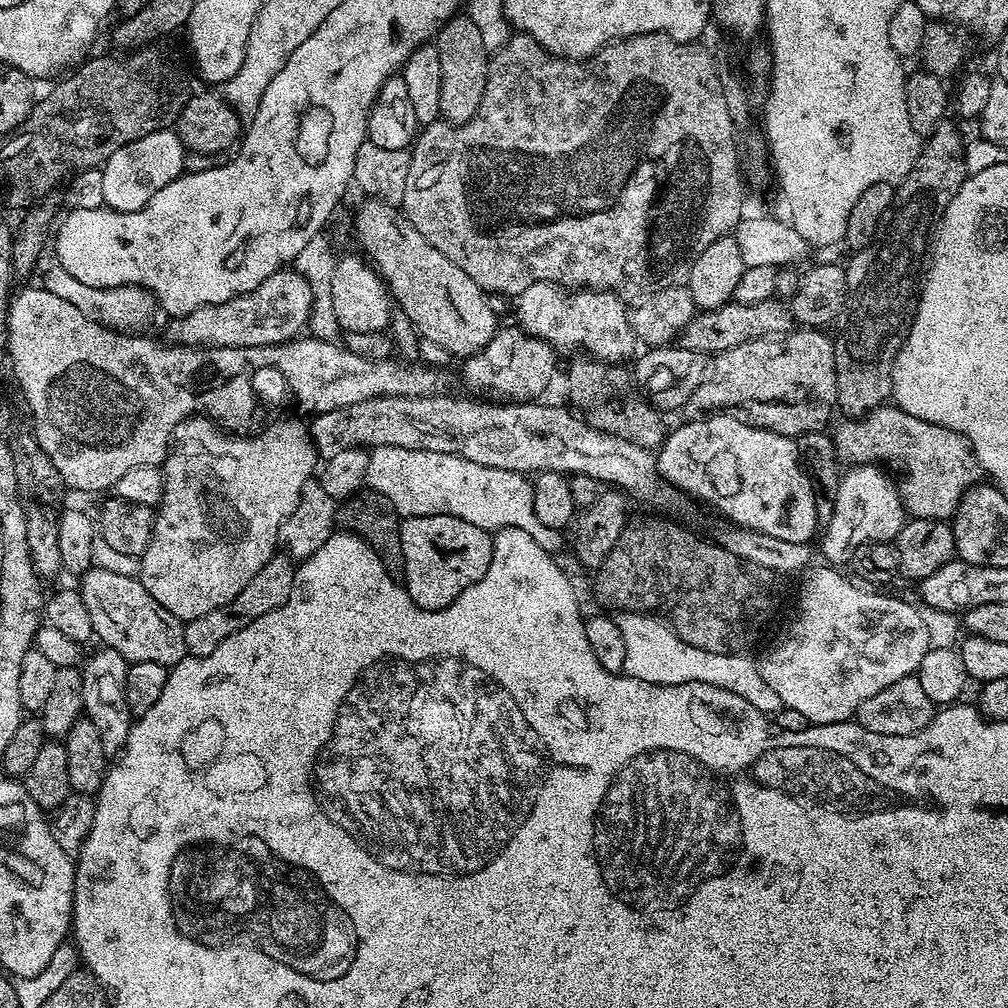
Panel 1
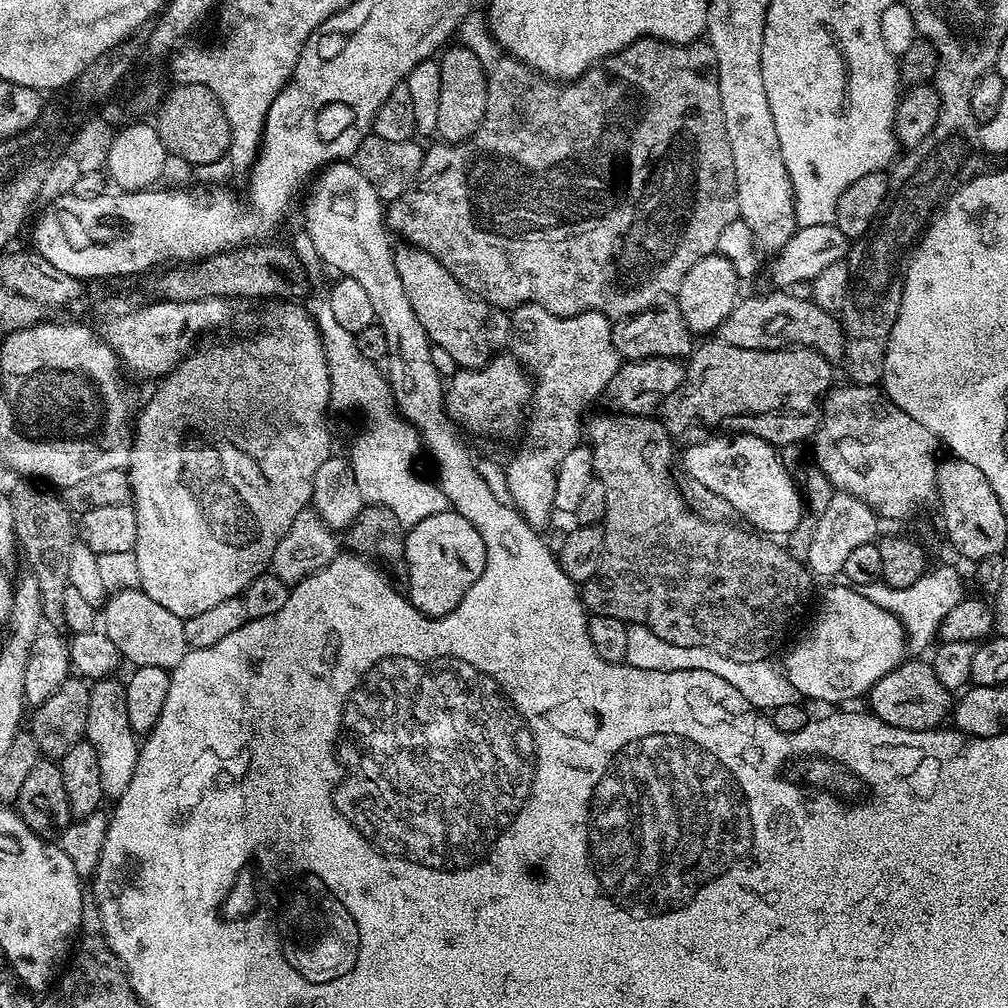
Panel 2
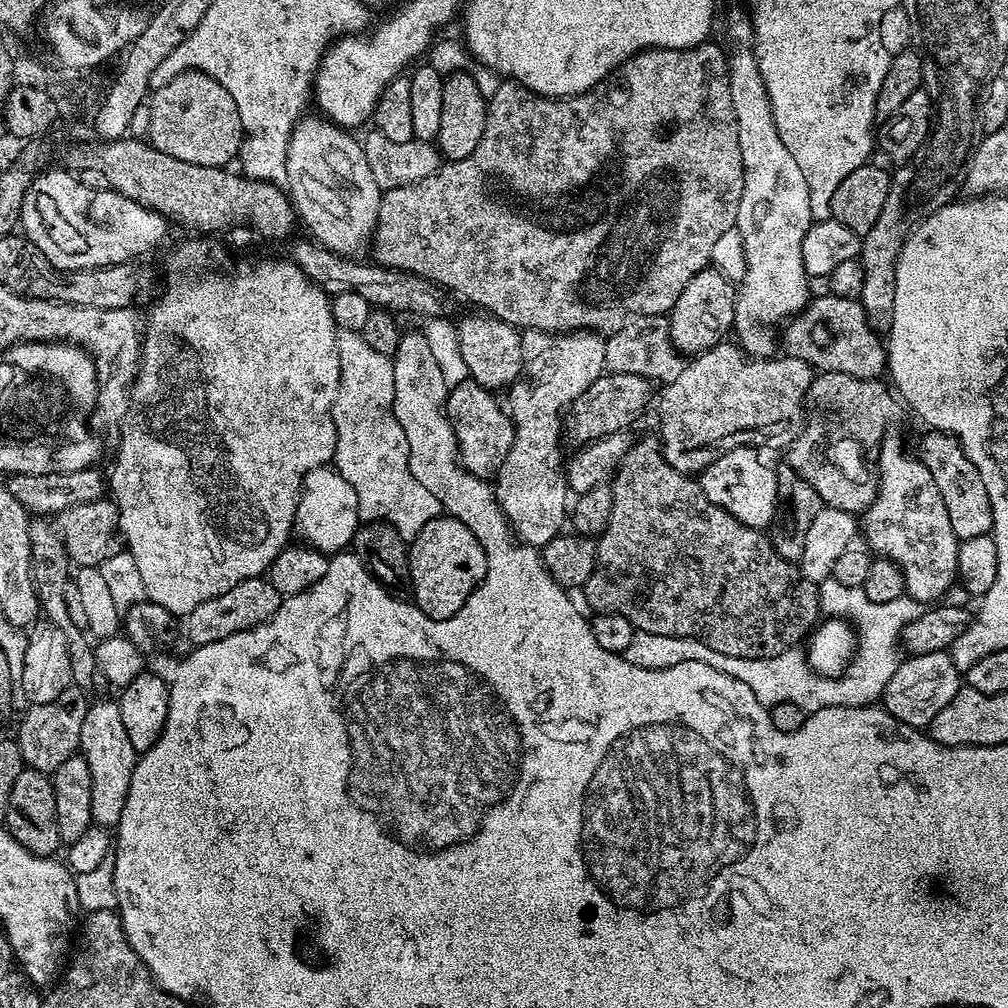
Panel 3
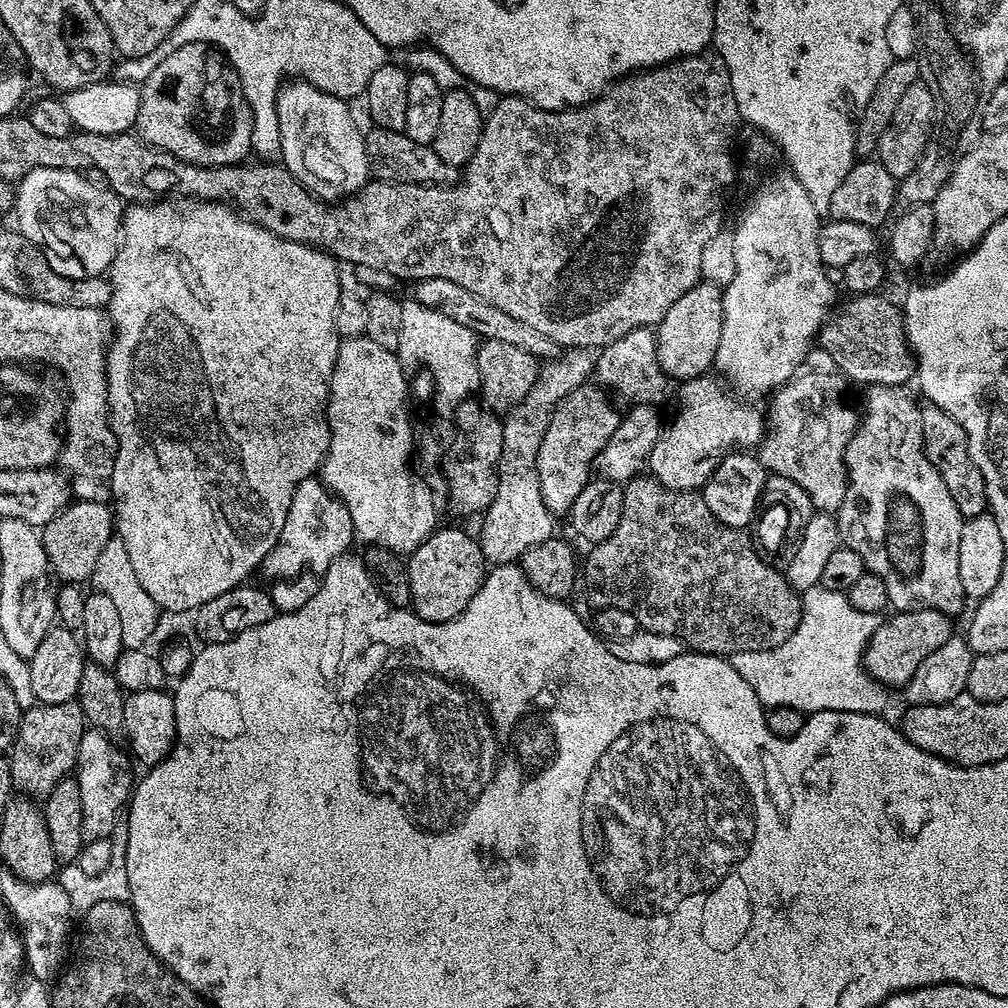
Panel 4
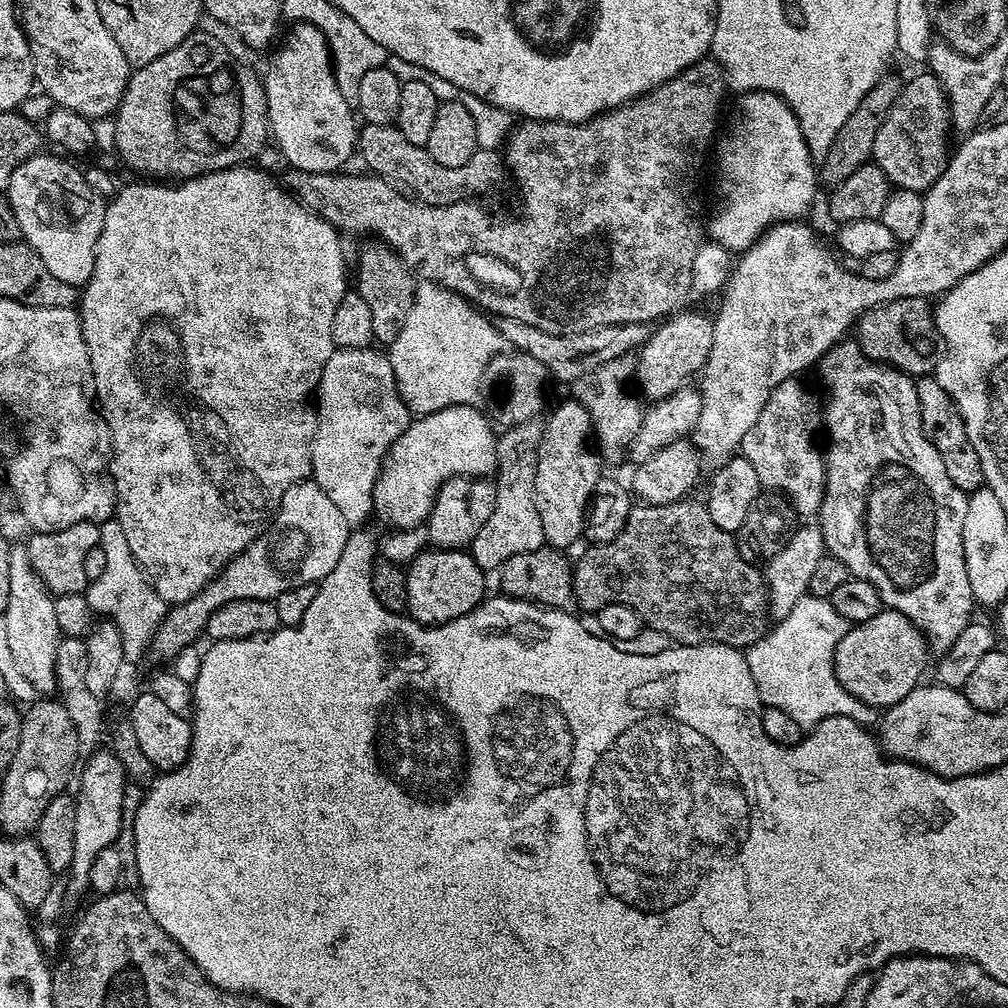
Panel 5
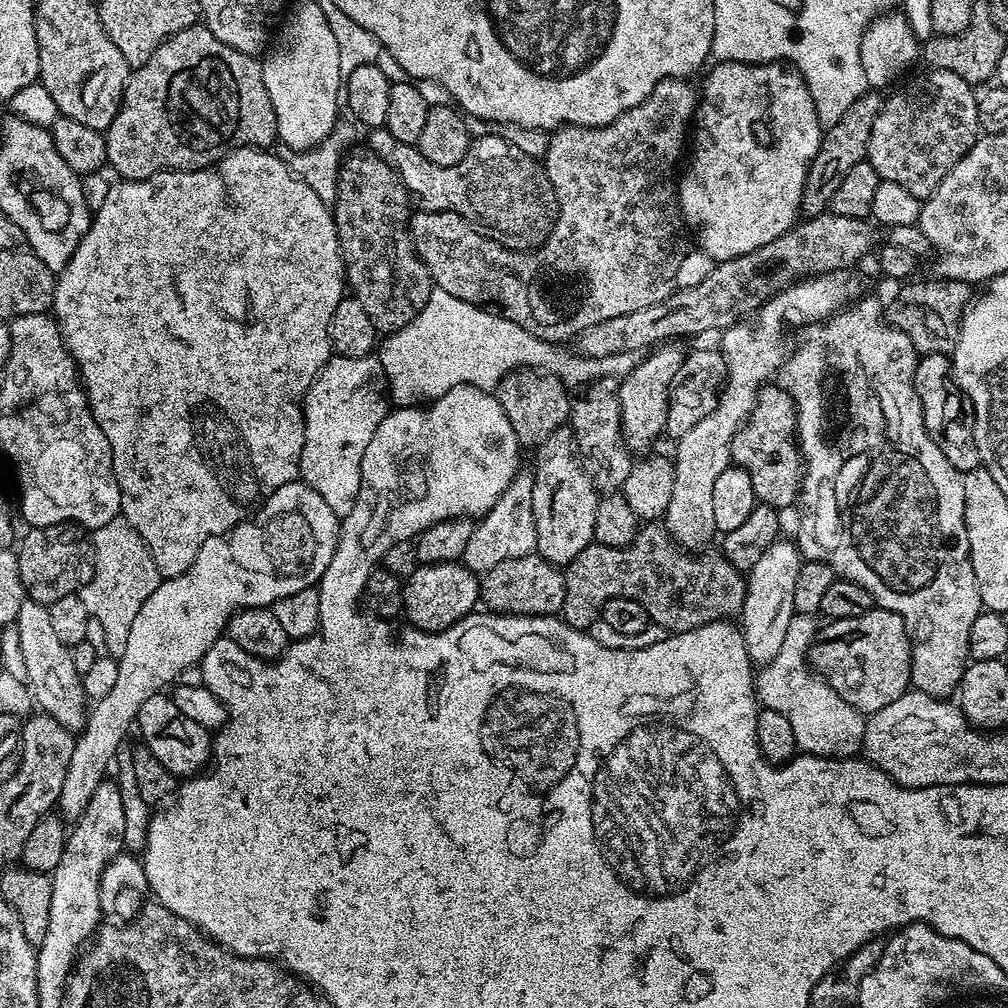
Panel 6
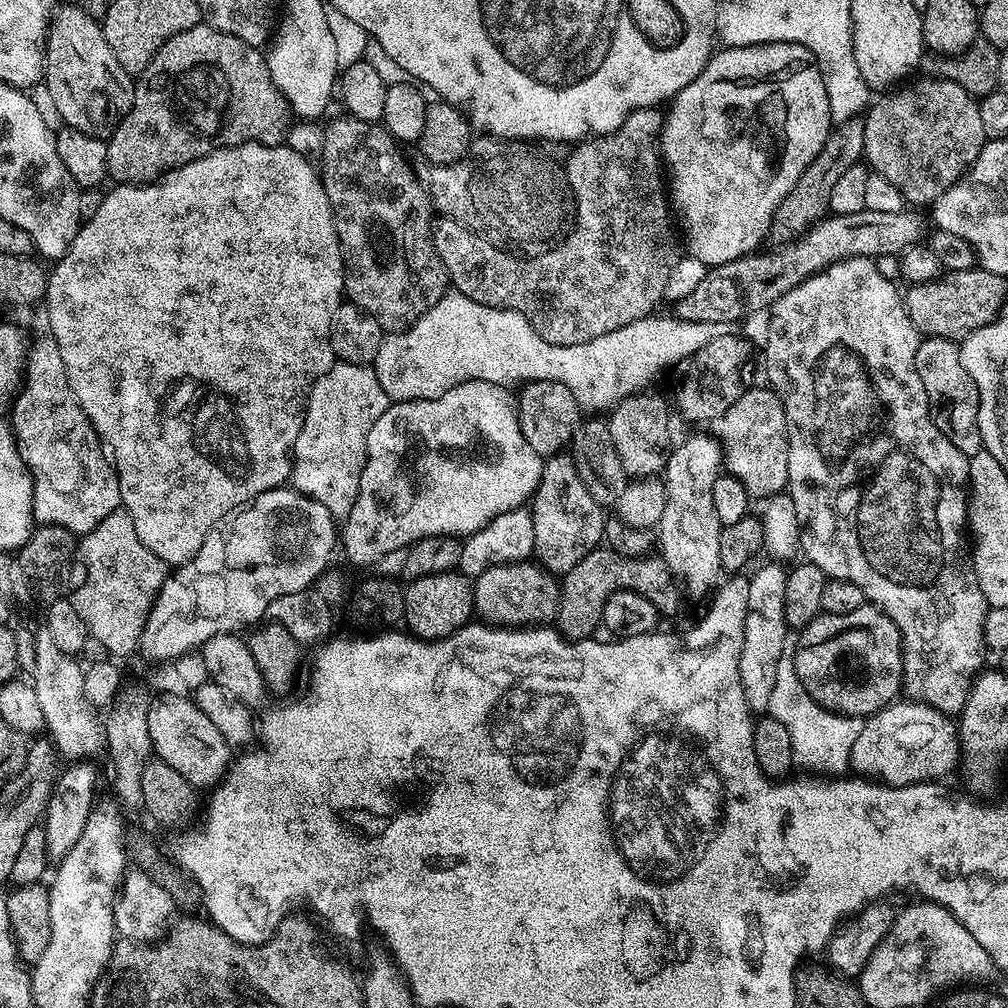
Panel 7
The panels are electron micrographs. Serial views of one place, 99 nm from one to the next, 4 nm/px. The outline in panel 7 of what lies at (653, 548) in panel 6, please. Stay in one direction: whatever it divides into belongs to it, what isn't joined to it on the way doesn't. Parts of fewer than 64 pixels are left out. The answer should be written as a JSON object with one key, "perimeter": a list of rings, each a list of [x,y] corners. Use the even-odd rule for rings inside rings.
{"perimeter":[[[607,546],[595,548],[574,570],[562,578],[560,584],[560,605],[554,621],[561,636],[569,642],[589,639],[604,619],[604,607],[615,592],[637,592],[650,602],[665,617],[672,616],[682,601],[682,592],[677,581],[663,559],[633,558],[613,552]]]}

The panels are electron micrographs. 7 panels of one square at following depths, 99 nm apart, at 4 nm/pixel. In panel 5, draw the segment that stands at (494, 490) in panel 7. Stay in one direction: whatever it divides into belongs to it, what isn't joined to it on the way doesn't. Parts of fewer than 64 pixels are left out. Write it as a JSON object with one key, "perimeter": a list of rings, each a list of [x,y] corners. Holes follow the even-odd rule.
{"perimeter":[[[456,404],[454,407],[417,417],[409,423],[407,430],[391,444],[375,482],[372,503],[377,518],[379,516],[380,519],[389,521],[392,524],[390,526],[398,530],[421,527],[432,512],[433,502],[445,481],[454,476],[484,478],[495,471],[498,438],[488,422],[489,417],[486,414],[485,417],[478,409],[475,405]]]}

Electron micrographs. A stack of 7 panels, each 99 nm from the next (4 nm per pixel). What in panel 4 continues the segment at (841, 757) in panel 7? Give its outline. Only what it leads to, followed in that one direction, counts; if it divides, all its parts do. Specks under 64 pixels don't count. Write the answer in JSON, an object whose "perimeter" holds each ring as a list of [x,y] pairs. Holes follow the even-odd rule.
{"perimeter":[[[819,586],[802,594],[802,615],[794,634],[770,650],[742,650],[730,657],[734,670],[750,682],[765,709],[790,706],[811,714],[822,710],[881,715],[889,689],[864,671],[864,651],[878,617],[854,610],[847,595]]]}

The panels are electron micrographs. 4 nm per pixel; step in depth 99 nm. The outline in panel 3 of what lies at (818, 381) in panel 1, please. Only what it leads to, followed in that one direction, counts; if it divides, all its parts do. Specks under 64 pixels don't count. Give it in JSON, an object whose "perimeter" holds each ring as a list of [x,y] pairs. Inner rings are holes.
{"perimeter":[[[729,342],[718,343],[710,350],[693,355],[691,359],[685,363],[682,374],[678,374],[678,378],[674,378],[674,382],[663,385],[663,387],[659,389],[658,404],[660,400],[660,429],[658,429],[658,435],[660,437],[660,447],[664,453],[666,462],[670,462],[670,466],[674,466],[674,470],[678,470],[685,474],[699,474],[703,472],[704,469],[711,466],[715,460],[722,458],[722,454],[728,452],[724,449],[724,434],[728,434],[728,432],[732,432],[732,430],[738,430],[738,428],[744,430],[746,426],[752,426],[752,430],[760,430],[760,424],[768,424],[768,422],[774,422],[774,420],[778,420],[778,418],[782,418],[782,416],[794,414],[794,412],[796,412],[796,406],[798,406],[798,400],[804,400],[806,398],[806,394],[812,385],[814,369],[812,365],[802,362],[802,358],[794,358],[787,354],[780,354],[775,358],[757,358],[749,356],[743,348],[737,346],[735,343],[732,343],[733,345],[728,343]]]}

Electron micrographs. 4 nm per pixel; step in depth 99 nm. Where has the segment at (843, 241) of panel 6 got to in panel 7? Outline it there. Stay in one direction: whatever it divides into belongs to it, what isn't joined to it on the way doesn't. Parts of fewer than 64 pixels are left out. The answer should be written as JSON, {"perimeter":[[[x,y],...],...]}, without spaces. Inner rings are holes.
{"perimeter":[[[867,210],[845,216],[829,215],[815,224],[806,235],[793,244],[779,247],[776,252],[740,256],[725,264],[709,267],[706,278],[686,298],[675,301],[674,312],[679,319],[713,326],[732,326],[735,320],[751,312],[771,309],[772,303],[782,294],[815,272],[827,268],[839,260],[851,256],[877,258],[882,255],[899,257],[906,249],[921,243],[924,236],[924,220],[919,211],[905,210],[894,214],[878,214]]]}

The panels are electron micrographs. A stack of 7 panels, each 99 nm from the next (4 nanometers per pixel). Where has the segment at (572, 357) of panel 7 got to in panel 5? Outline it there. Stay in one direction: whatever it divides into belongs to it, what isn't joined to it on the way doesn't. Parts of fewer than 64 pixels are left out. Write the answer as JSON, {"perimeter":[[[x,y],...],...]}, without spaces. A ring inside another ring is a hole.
{"perimeter":[[[420,280],[412,294],[412,309],[386,355],[394,370],[396,389],[407,406],[409,413],[417,417],[438,412],[456,404],[475,405],[476,395],[481,395],[484,384],[484,371],[499,352],[505,351],[506,343],[499,327],[483,311],[477,310],[471,303],[456,293],[441,288],[431,280]]]}

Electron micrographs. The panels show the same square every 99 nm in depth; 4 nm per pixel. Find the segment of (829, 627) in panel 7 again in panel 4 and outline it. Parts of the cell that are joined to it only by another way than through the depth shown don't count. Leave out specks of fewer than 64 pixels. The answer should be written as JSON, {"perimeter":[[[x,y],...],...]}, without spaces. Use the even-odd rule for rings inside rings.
{"perimeter":[[[919,608],[913,612],[897,611],[892,615],[884,618],[889,620],[881,619],[869,638],[864,651],[864,671],[889,689],[900,690],[910,682],[918,666],[954,635],[954,620],[953,617],[929,608]]]}

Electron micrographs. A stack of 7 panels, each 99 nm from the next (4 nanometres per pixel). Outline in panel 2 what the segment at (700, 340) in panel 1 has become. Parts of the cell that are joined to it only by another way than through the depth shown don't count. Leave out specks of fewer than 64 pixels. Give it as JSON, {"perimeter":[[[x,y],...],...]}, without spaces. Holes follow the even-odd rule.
{"perimeter":[[[771,290],[765,296],[748,296],[737,300],[734,310],[726,314],[718,329],[719,343],[742,346],[742,350],[779,350],[785,345],[813,348],[833,362],[844,355],[844,325],[833,313],[822,310],[811,299],[792,298],[788,290]]]}

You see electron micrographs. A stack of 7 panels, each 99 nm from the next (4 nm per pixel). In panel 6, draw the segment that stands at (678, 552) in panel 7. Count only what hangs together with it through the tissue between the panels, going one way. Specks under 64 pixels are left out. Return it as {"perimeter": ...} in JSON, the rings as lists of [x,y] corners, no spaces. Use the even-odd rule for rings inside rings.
{"perimeter":[[[842,271],[801,278],[783,288],[777,296],[770,297],[751,316],[723,329],[719,337],[719,351],[722,353],[723,367],[724,364],[728,367],[728,381],[725,384],[723,381],[719,389],[714,410],[710,410],[702,422],[694,422],[694,426],[690,426],[690,430],[675,441],[674,494],[670,494],[670,506],[664,511],[662,520],[680,547],[700,550],[711,545],[708,543],[712,536],[717,535],[714,526],[714,481],[722,470],[732,464],[732,440],[736,431],[750,418],[761,387],[769,383],[784,364],[784,323],[800,322],[811,326],[839,312],[853,299],[854,284],[848,280],[848,276],[847,271]]]}

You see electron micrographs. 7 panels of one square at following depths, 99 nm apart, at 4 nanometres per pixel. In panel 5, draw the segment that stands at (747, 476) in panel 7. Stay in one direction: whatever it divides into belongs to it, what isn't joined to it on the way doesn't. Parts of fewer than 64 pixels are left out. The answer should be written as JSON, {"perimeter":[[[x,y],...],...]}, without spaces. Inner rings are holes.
{"perimeter":[[[793,378],[776,387],[770,402],[762,406],[758,422],[750,426],[750,434],[740,443],[740,452],[758,470],[761,489],[781,492],[796,509],[797,517],[812,518],[820,511],[826,486],[824,452],[816,445],[816,435],[822,432],[822,400],[800,382]]]}

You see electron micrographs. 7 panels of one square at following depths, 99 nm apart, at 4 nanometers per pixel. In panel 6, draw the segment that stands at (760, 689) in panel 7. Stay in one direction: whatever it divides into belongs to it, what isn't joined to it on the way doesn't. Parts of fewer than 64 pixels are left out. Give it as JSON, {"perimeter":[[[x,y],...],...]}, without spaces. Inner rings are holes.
{"perimeter":[[[778,538],[762,554],[760,561],[746,574],[744,606],[738,617],[739,627],[744,633],[744,645],[753,665],[763,666],[774,662],[778,650],[786,639],[786,630],[793,616],[797,615],[794,606],[794,582],[798,582],[798,570],[802,563],[802,553],[795,543]]]}

